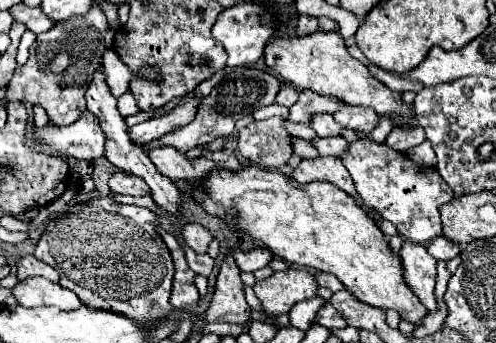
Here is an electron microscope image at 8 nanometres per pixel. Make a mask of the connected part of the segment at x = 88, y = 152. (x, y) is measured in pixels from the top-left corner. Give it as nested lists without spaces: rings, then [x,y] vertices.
[[[89,110],[69,126],[49,124],[45,128],[35,128],[33,140],[61,156],[73,156],[77,160],[103,158],[107,144],[107,136],[101,130],[99,120]]]

